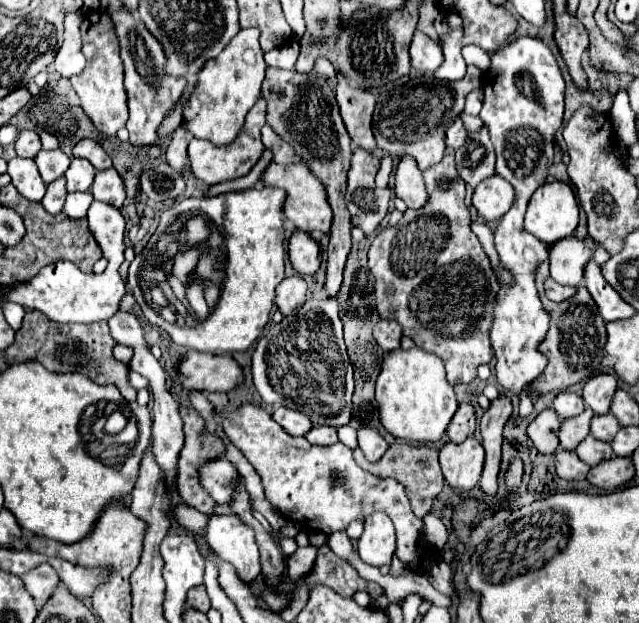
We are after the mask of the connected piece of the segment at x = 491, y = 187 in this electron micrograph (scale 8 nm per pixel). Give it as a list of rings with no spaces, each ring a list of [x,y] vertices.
[[[490,176],[484,184],[476,186],[472,196],[472,206],[476,208],[478,216],[484,220],[498,220],[502,218],[514,200],[514,188],[500,176]]]

